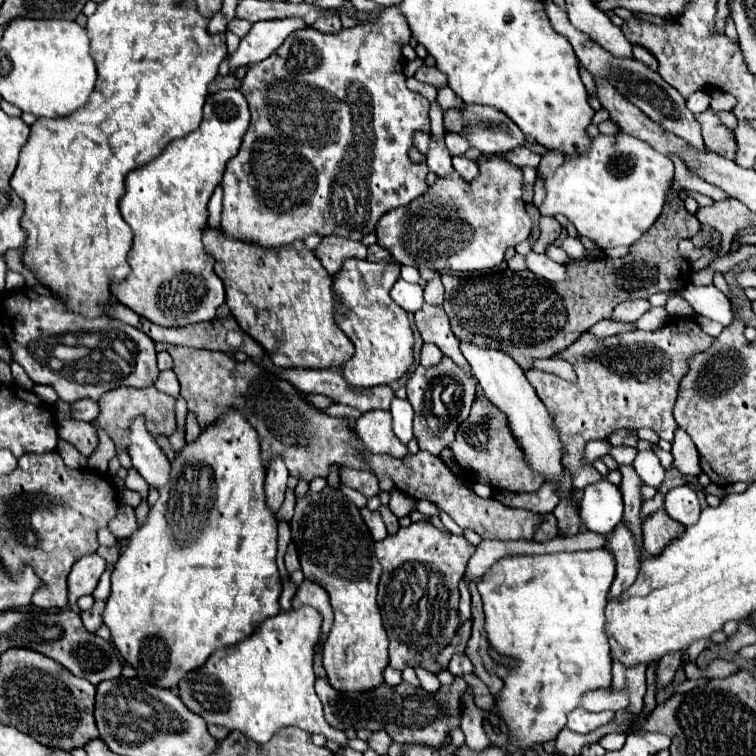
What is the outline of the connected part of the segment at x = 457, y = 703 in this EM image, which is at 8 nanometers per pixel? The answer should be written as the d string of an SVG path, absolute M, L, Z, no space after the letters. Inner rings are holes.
M457 677L453 685L443 685L437 693L427 693L421 687L407 687L407 683L401 683L397 687L379 685L371 691L363 693L343 693L335 691L327 679L317 679L315 691L323 703L325 719L331 727L339 731L347 729L369 729L369 731L387 731L389 737L397 743L421 743L429 747L443 747L445 739L449 737L449 731L459 727L461 719L461 693L469 685Z

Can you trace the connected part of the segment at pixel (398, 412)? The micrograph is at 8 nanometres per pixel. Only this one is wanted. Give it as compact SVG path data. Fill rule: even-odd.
M395 397L391 401L391 415L393 415L393 431L395 435L407 443L413 437L413 407L407 399Z

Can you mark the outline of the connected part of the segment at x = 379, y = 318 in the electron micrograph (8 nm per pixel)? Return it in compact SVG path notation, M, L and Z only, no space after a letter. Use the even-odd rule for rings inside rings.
M345 259L339 273L333 275L333 291L339 297L335 321L355 345L355 355L343 365L341 373L353 387L375 387L385 381L393 383L413 363L413 331L407 313L389 297L393 283L399 279L399 265Z

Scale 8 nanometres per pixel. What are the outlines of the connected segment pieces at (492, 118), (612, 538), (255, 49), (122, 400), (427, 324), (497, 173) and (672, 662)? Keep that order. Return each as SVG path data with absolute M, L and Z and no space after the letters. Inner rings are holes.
M465 105L463 111L451 111L451 115L445 115L445 127L451 127L453 133L459 123L467 127L467 135L463 137L471 143L471 147L479 149L487 157L525 145L521 129L493 107Z
M619 523L615 531L609 533L609 541L605 547L611 549L617 559L617 573L609 591L609 599L617 599L635 581L639 573L639 549L633 541L635 539L631 531L627 531L625 523Z
M299 17L257 21L241 39L239 49L231 57L231 67L243 67L267 59L293 31L305 29L307 23Z
M153 385L149 387L141 387L141 389L129 389L129 387L119 387L119 389L111 389L107 391L101 399L99 399L99 415L97 415L97 423L101 429L105 429L109 433L109 437L113 439L117 449L127 449L129 447L129 427L131 421L135 417L143 417L147 423L147 431L153 437L159 435L171 435L177 425L175 425L175 399L157 391Z
M423 305L419 311L415 311L415 325L417 325L425 343L437 345L443 351L443 355L453 359L467 375L471 375L469 363L459 349L459 339L453 335L453 331L449 327L447 313L443 311L443 307Z
M499 157L479 163L479 175L473 181L465 181L457 171L451 171L445 177L437 177L437 181L407 207L387 211L375 229L377 243L385 247L399 265L411 265L415 269L427 267L433 271L455 271L465 275L489 271L503 263L505 251L509 247L525 241L531 233L531 219L521 199L521 187L521 169Z
M669 653L669 655L663 655L663 659L659 659L659 667L657 667L657 687L665 687L671 683L677 667L683 663L685 659L685 653Z

